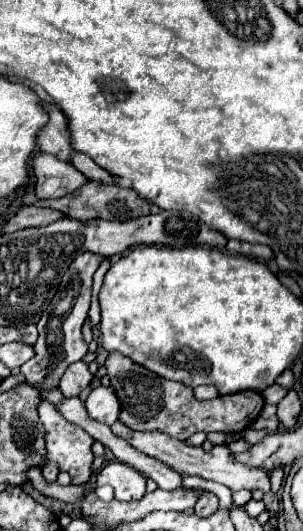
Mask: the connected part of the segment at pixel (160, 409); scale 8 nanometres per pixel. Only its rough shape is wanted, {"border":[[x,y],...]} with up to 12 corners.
{"border":[[118,352],[106,370],[120,422],[178,440],[236,434],[258,418],[250,390],[196,400]]}

